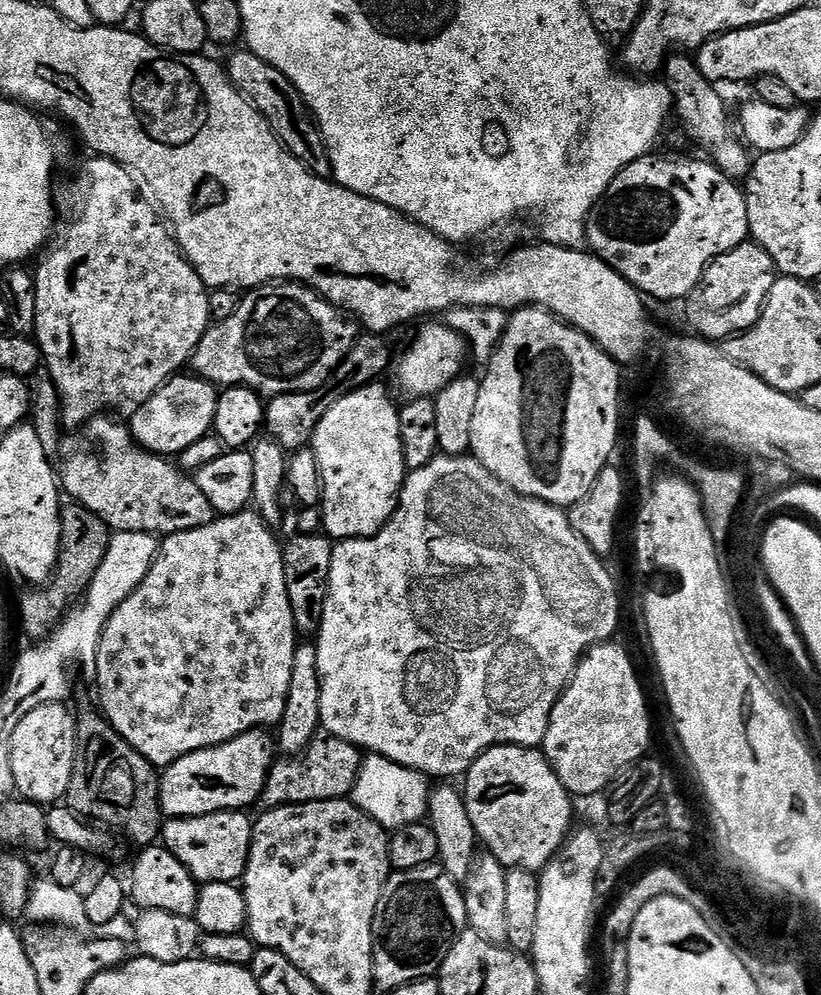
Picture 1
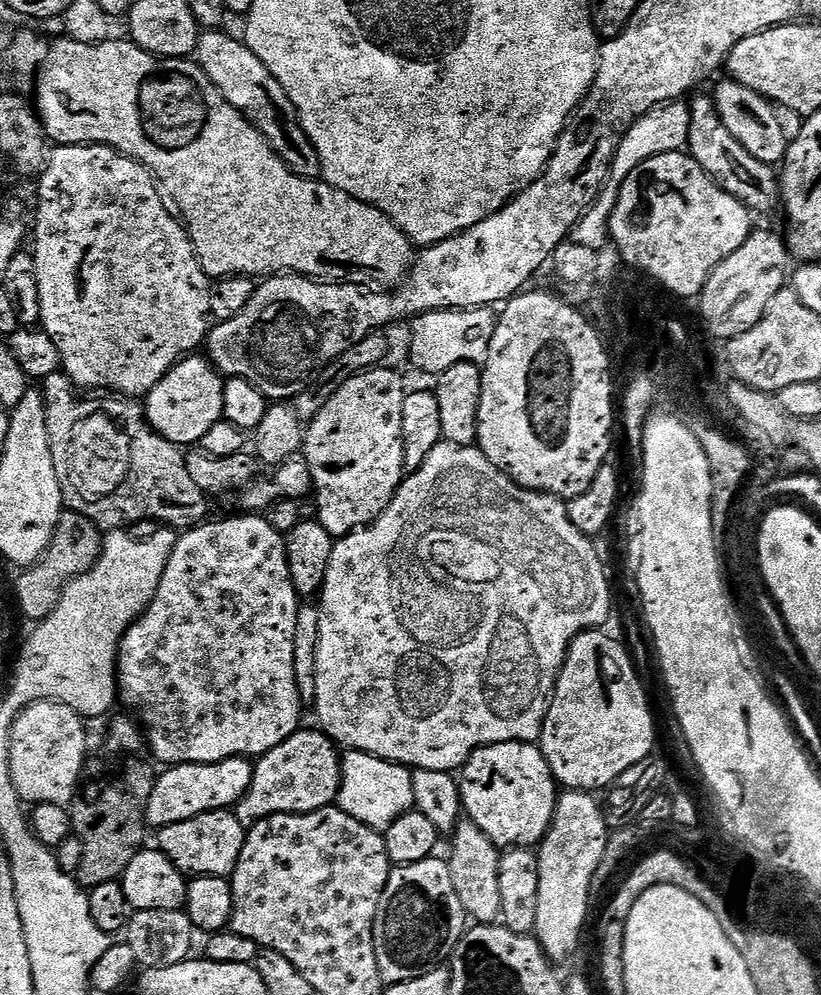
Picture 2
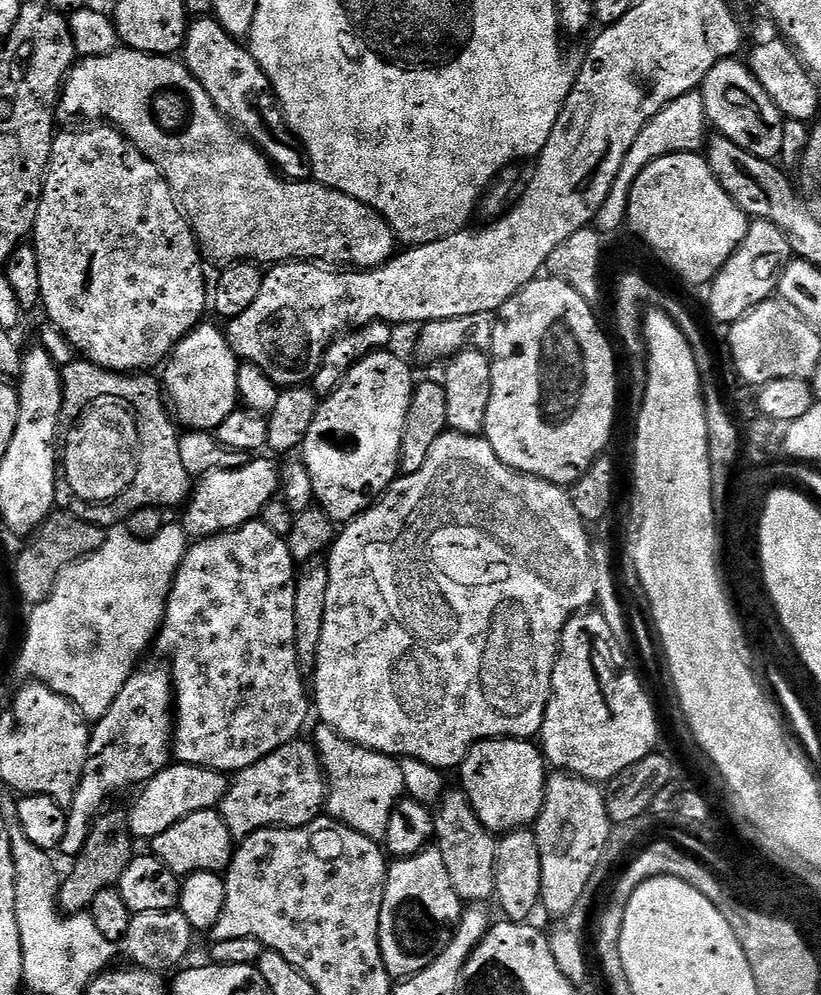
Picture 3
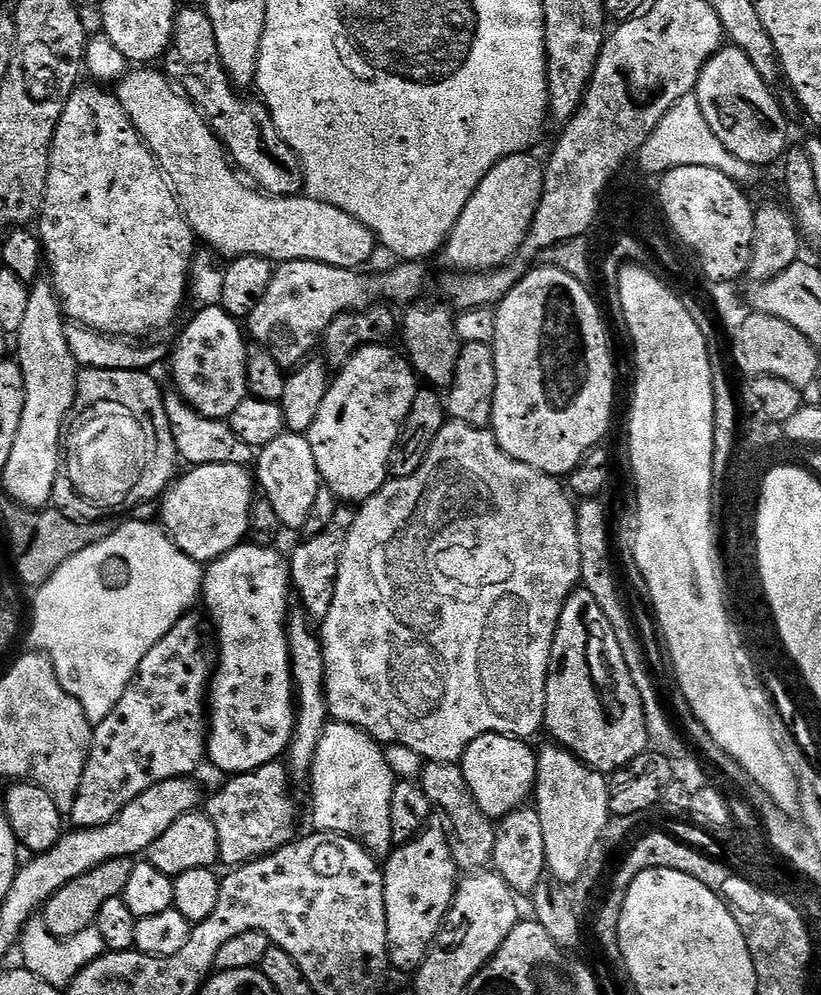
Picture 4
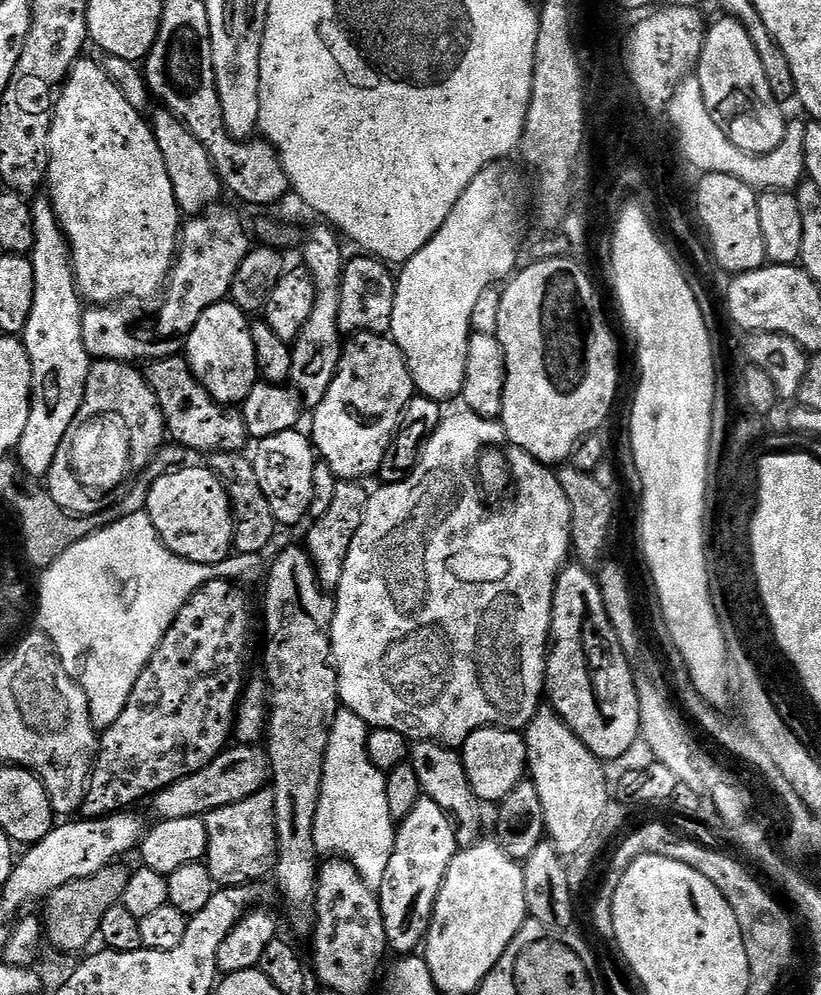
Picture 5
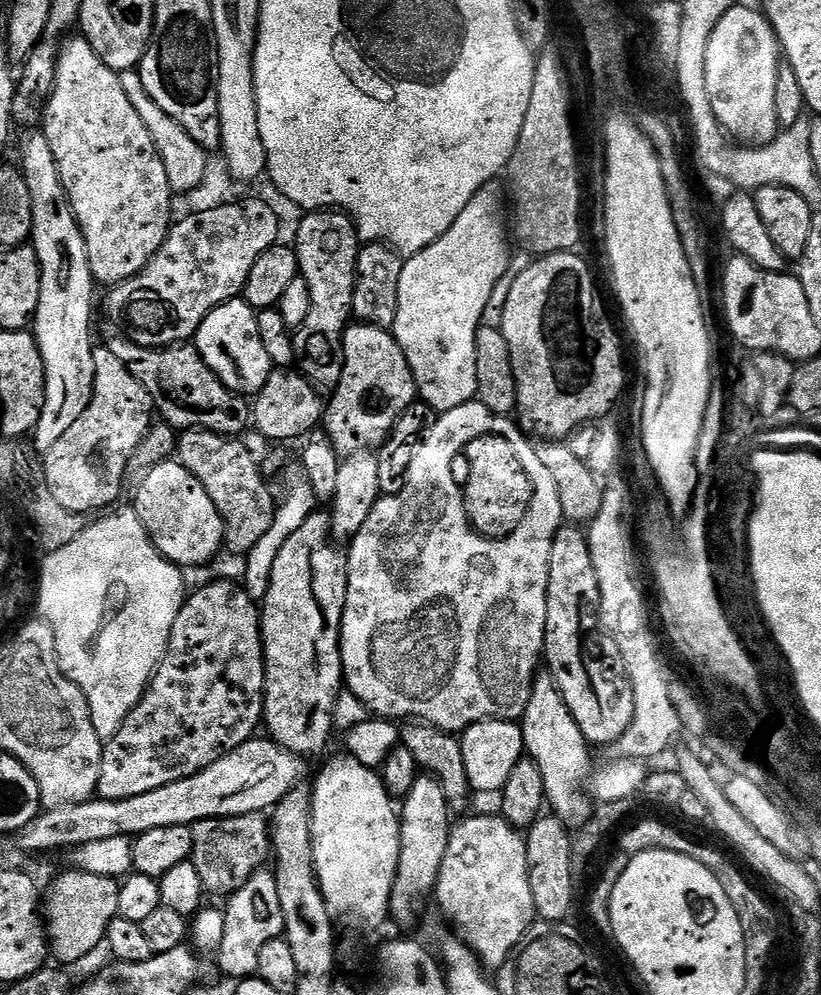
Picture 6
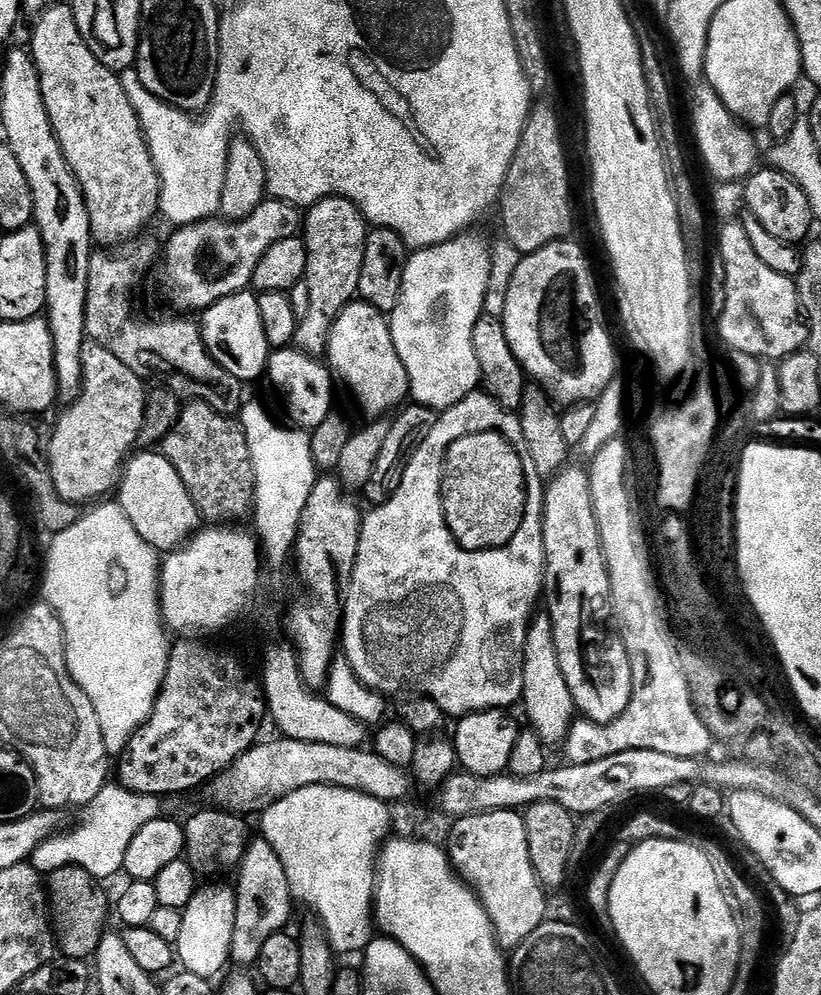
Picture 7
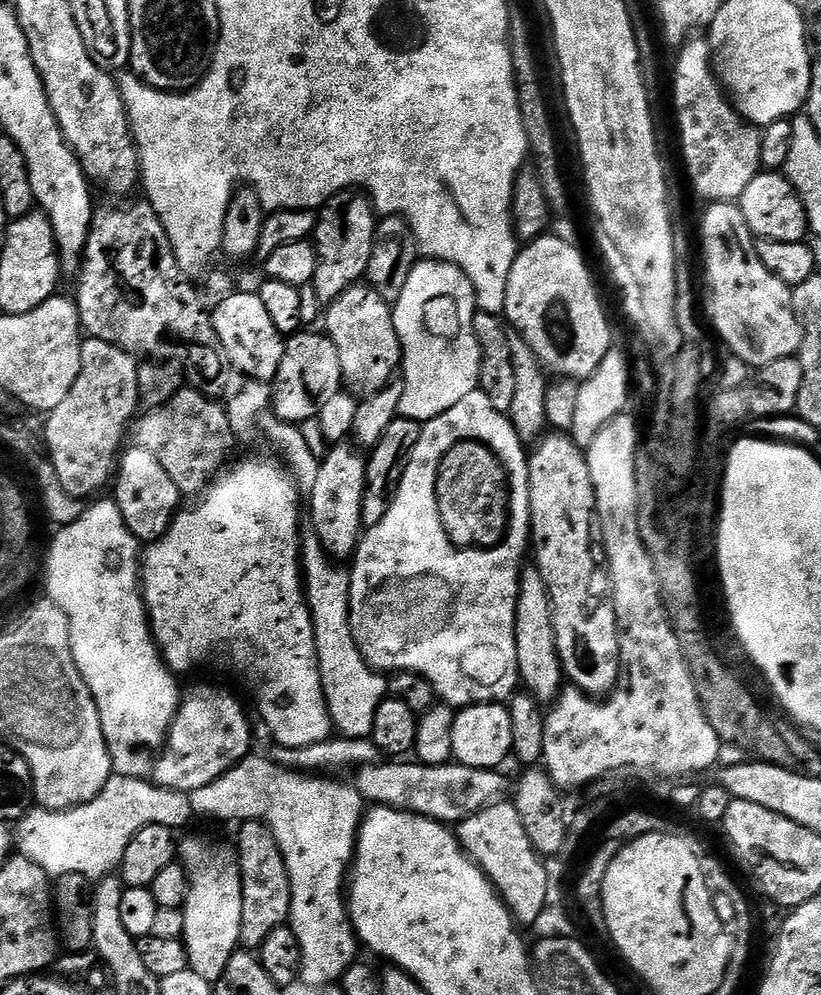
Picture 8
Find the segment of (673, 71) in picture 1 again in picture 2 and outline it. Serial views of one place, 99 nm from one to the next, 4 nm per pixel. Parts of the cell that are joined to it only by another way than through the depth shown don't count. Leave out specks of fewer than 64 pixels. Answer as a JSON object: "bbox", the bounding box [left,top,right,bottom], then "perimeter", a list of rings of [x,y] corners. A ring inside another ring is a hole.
{"bbox":[686,95,781,213],"perimeter":[[[711,95],[696,96],[690,100],[690,134],[686,145],[687,151],[710,174],[720,188],[724,188],[734,198],[738,198],[753,213],[768,212],[772,207],[781,203],[780,182],[778,172],[773,165],[758,162],[716,113],[716,102]],[[693,99],[693,100],[692,100]]]}

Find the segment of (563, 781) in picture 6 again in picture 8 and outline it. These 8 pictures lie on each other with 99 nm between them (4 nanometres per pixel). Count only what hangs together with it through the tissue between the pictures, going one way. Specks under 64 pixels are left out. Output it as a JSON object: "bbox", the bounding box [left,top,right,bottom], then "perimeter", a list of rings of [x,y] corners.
{"bbox":[516,566,566,705],"perimeter":[[[529,566],[528,569],[525,567],[520,578],[516,637],[518,638],[518,675],[523,687],[529,695],[539,700],[541,705],[551,705],[561,695],[560,687],[566,684],[566,677],[556,645],[552,599],[544,575],[535,566]]]}

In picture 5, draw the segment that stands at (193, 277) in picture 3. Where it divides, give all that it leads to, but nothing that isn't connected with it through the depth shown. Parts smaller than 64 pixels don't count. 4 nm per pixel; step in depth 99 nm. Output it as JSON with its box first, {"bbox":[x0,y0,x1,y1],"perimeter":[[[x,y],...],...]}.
{"bbox":[46,58,182,306],"perimeter":[[[81,58],[76,61],[76,65],[70,69],[68,72],[68,78],[64,81],[62,87],[59,89],[56,98],[56,107],[52,110],[52,125],[50,126],[50,134],[48,135],[48,174],[46,177],[46,196],[47,199],[52,201],[52,213],[56,215],[56,221],[59,222],[61,230],[63,230],[64,235],[68,237],[68,249],[72,251],[72,269],[76,275],[76,287],[80,289],[81,297],[89,305],[92,306],[103,306],[106,304],[115,304],[117,302],[123,301],[125,298],[132,298],[128,296],[152,296],[155,297],[157,293],[163,289],[164,285],[167,284],[169,276],[172,274],[172,265],[176,263],[176,254],[178,251],[178,241],[180,239],[180,229],[182,227],[182,213],[178,202],[176,201],[176,195],[174,194],[174,186],[170,182],[170,174],[166,170],[166,162],[162,158],[162,150],[158,146],[156,141],[156,133],[149,121],[144,120],[145,113],[139,108],[130,106],[130,102],[126,98],[126,94],[122,94],[122,90],[113,82],[112,79],[106,74],[106,70],[99,63],[96,64],[92,60],[87,60],[87,58]]]}

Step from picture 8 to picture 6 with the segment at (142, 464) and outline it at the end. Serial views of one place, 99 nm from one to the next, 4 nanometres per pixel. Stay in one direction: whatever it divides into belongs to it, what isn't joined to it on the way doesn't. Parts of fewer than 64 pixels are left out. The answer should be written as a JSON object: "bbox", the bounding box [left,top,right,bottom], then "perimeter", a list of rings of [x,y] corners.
{"bbox":[134,458,225,570],"perimeter":[[[172,458],[147,469],[143,475],[136,488],[134,510],[152,545],[181,570],[200,568],[210,563],[219,554],[220,548],[222,552],[225,542],[222,516],[218,514],[210,494],[206,494],[206,486],[202,486],[202,482],[198,482],[186,466]]]}

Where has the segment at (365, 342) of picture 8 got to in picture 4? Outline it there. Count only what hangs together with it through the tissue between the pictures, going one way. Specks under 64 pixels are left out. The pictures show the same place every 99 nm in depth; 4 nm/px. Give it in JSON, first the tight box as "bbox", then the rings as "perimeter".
{"bbox":[306,344,418,506],"perimeter":[[[383,344],[359,348],[349,360],[344,361],[337,371],[341,372],[337,376],[335,373],[334,379],[329,383],[326,398],[322,398],[322,406],[318,406],[318,418],[314,418],[314,426],[310,426],[306,433],[323,487],[330,489],[337,501],[347,502],[352,506],[359,505],[369,500],[390,479],[390,454],[398,442],[400,428],[406,414],[410,414],[410,406],[418,391],[418,377],[411,363],[401,353],[400,356],[392,346]]]}

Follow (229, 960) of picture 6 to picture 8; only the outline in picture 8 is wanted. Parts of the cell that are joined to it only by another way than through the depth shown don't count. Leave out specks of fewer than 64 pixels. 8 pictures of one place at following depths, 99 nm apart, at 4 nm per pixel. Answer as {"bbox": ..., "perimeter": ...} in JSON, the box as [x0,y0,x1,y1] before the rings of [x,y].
{"bbox":[239,820,290,950],"perimeter":[[[246,820],[239,825],[240,877],[242,878],[242,930],[240,942],[245,949],[258,950],[262,942],[274,930],[285,927],[290,914],[290,878],[286,870],[286,862],[282,858],[282,850],[268,829],[260,820]]]}

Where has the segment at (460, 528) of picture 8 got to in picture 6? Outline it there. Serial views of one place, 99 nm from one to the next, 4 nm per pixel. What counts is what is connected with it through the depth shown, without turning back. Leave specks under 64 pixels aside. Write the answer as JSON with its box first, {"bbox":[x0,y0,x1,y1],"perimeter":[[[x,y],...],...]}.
{"bbox":[462,435,533,539],"perimeter":[[[482,435],[470,441],[464,458],[468,460],[466,486],[462,488],[465,517],[481,536],[504,539],[521,524],[533,498],[533,486],[522,468],[520,456],[504,436]]]}

